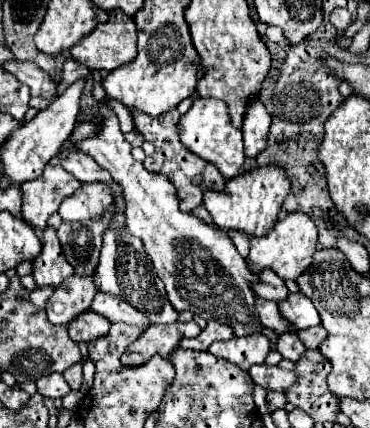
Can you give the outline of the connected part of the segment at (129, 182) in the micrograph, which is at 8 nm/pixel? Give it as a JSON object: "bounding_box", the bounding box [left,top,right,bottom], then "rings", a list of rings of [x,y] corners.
{"bounding_box":[55,57,261,337],"rings":[[[69,57],[61,67],[59,83],[65,87],[57,87],[55,97],[59,97],[71,83],[79,79],[85,81],[83,95],[81,95],[79,123],[95,121],[97,133],[93,137],[79,141],[77,147],[89,153],[101,169],[109,171],[113,181],[123,191],[125,223],[117,231],[129,233],[143,241],[145,253],[149,255],[157,277],[165,283],[171,305],[179,313],[191,311],[205,317],[207,321],[215,319],[219,323],[225,323],[235,331],[237,337],[259,333],[261,323],[257,321],[257,311],[253,307],[255,293],[249,287],[249,281],[255,281],[255,273],[249,271],[245,259],[237,253],[227,233],[201,223],[191,213],[183,213],[179,209],[179,201],[171,181],[161,173],[147,171],[143,163],[137,163],[133,159],[131,145],[125,141],[123,133],[119,131],[119,123],[113,109],[107,103],[97,101],[91,93],[93,91],[91,71],[85,65],[77,63],[73,57]]]}

